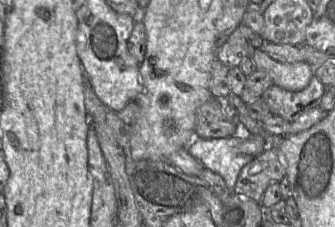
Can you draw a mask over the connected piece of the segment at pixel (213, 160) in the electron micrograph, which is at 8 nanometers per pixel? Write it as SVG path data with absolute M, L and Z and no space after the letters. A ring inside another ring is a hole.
M237 131L233 136L217 139L204 139L194 135L193 139L190 140L190 146L182 149L187 149L188 153L199 160L204 168L219 174L224 179L228 189L234 193L234 187L241 169L254 158L238 152L240 142L250 135L253 134L245 134Z

